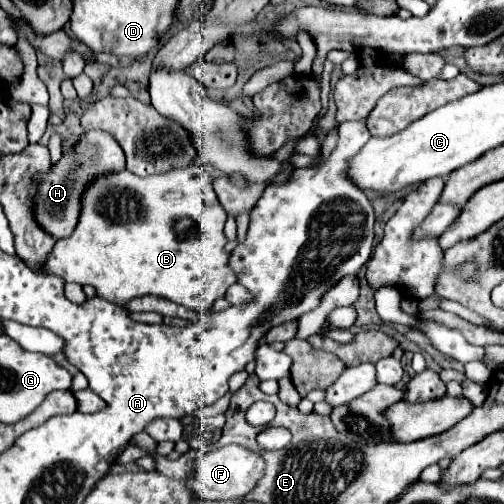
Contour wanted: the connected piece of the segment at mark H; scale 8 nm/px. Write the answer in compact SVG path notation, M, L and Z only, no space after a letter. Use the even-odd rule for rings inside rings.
M86 131L82 137L48 169L48 173L38 173L34 177L36 195L34 195L34 219L36 223L50 233L54 239L70 237L76 229L76 221L80 217L80 201L84 189L104 173L124 171L124 151L120 149L118 141L104 131Z

